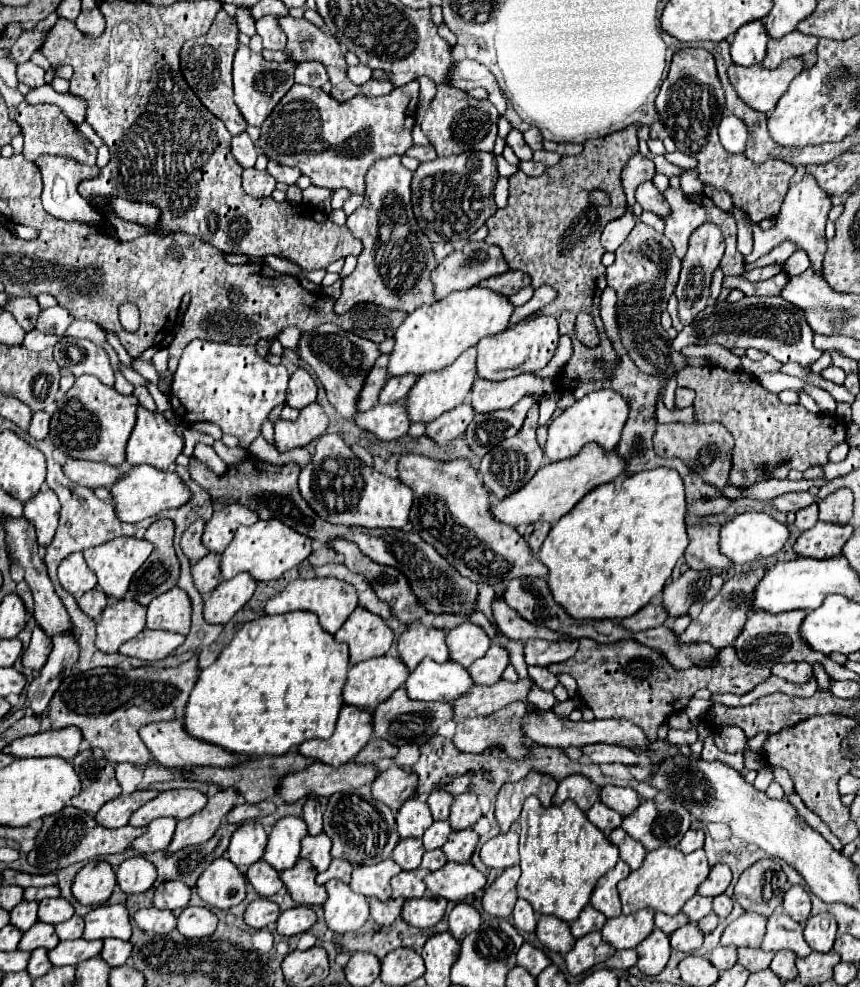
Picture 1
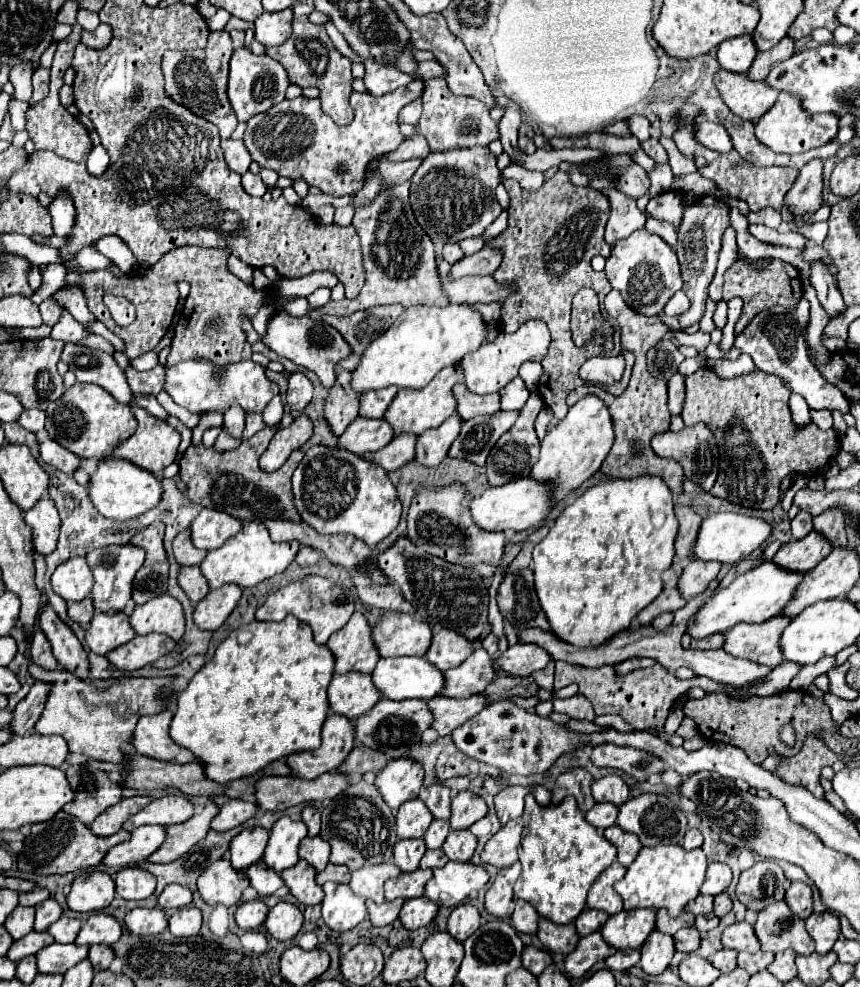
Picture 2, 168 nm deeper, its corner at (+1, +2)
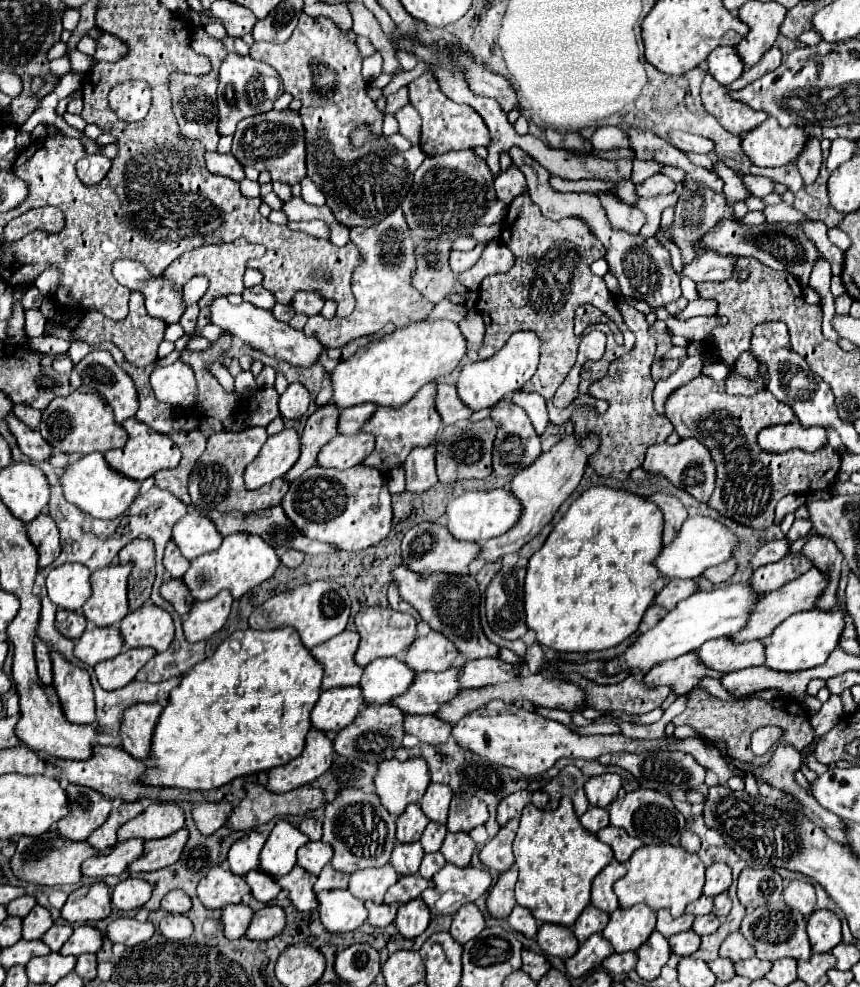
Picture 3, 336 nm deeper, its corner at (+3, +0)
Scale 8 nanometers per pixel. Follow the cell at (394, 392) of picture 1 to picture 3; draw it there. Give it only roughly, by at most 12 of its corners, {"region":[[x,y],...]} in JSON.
{"region":[[375,406],[339,410],[339,434],[357,434]]}

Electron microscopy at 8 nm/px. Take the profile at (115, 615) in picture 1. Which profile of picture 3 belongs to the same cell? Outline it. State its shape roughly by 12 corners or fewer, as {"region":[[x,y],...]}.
{"region":[[87,626],[73,654],[87,666],[121,652],[117,628]]}

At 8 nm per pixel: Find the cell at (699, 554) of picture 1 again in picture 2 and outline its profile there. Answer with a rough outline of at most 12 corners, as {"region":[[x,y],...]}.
{"region":[[675,506],[679,536],[675,554],[689,560],[703,518]]}

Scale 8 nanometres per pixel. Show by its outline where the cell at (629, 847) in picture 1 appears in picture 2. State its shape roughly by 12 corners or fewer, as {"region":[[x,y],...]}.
{"region":[[617,828],[605,830],[605,838],[617,846],[623,866],[637,858],[639,838]]}

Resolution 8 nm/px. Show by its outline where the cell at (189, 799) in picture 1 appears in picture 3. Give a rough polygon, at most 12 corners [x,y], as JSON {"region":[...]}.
{"region":[[173,802],[151,804],[121,826],[117,842],[165,838],[185,826]]}

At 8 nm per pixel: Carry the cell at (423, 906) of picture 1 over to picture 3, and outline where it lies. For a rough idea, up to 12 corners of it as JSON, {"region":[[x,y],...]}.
{"region":[[421,898],[397,910],[401,936],[417,938],[429,926],[429,910]]}

